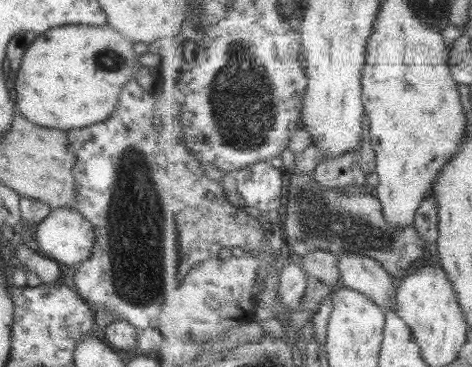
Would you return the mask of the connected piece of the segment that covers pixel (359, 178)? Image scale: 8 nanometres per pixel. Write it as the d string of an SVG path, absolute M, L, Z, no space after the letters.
M361 141L360 147L356 149L356 151L350 151L346 154L341 154L340 156L332 156L328 157L323 160L314 170L315 180L317 182L321 182L324 186L334 186L341 188L343 186L352 186L352 184L366 184L366 174L362 172L362 168L360 168L360 148L361 148Z

